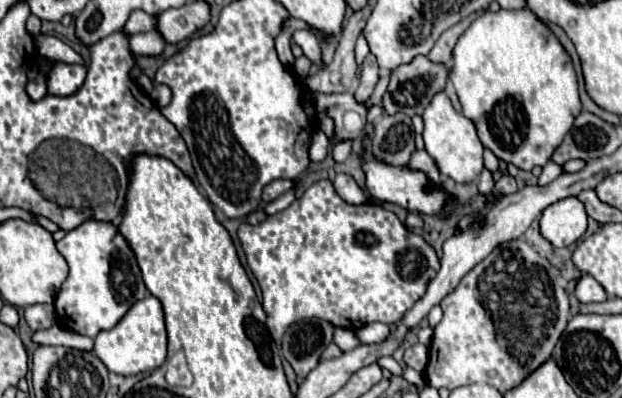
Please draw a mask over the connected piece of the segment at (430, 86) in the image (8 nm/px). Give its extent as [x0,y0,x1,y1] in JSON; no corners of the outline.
[383,56,449,116]

